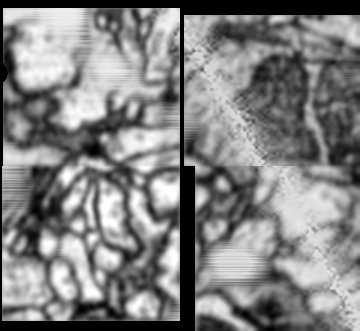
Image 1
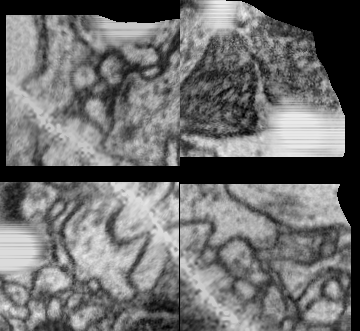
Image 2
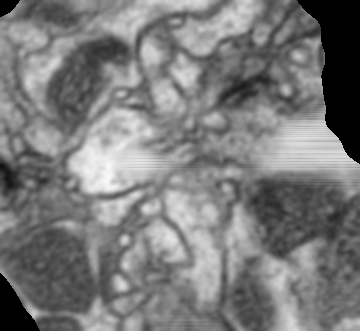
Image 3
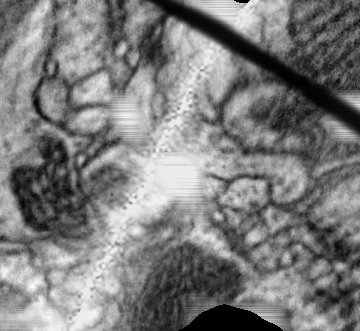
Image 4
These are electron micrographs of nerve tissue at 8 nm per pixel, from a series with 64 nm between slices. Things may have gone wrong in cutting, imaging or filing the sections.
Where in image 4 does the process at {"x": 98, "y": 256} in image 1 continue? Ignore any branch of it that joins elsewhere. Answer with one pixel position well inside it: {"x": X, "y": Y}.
{"x": 48, "y": 254}

